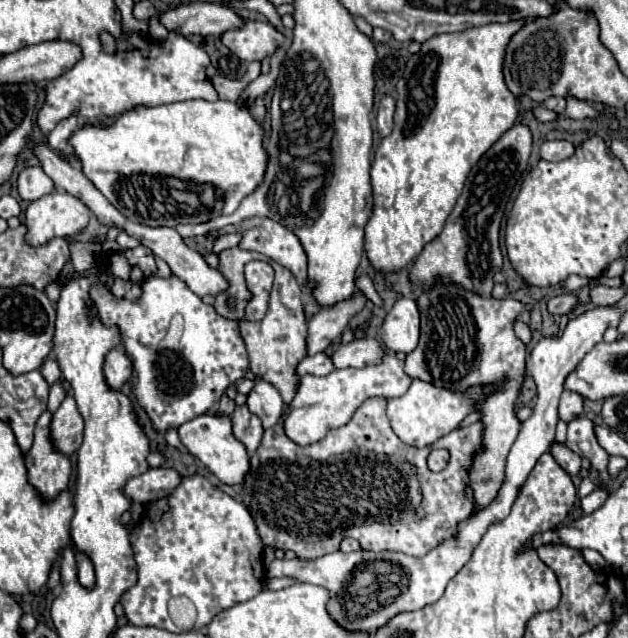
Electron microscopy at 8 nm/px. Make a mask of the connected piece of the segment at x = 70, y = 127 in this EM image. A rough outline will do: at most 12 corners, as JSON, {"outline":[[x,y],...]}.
{"outline":[[78,115],[60,121],[48,133],[58,151],[70,149],[68,137],[78,129]]}

